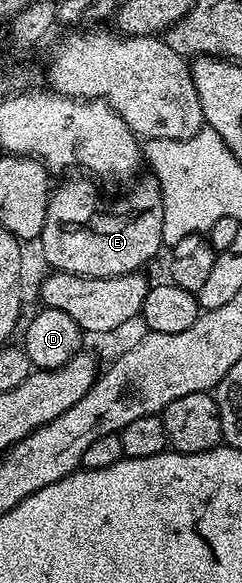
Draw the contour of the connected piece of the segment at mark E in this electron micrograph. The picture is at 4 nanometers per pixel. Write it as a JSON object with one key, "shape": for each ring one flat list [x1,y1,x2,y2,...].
{"shape":[[147,176,143,182,135,181,130,191,127,192,123,198,101,198,98,195,98,190,93,186,93,181,82,178,70,178,63,186,55,185,50,195,50,202,48,203,48,212,44,220,44,228,42,229,42,236,40,245,42,245,42,254,46,257,46,262,50,265,51,271,57,272,63,270,69,274,76,276,84,276,85,278,111,278,112,276,124,276,125,274,132,274,141,271,142,266,146,266,158,254,158,249,163,249,164,243,162,241,162,233,164,232,164,204,162,203,162,190,158,186,158,181,153,176]]}

